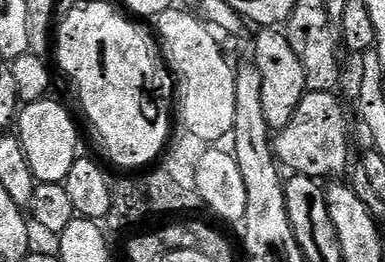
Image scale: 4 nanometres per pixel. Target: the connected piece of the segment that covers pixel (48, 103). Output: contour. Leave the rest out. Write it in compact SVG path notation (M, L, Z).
M55 97L39 99L36 103L26 104L17 115L17 136L28 159L29 169L40 183L64 183L69 177L69 169L73 169L76 159L80 158L79 131L71 120L71 115L55 100Z

